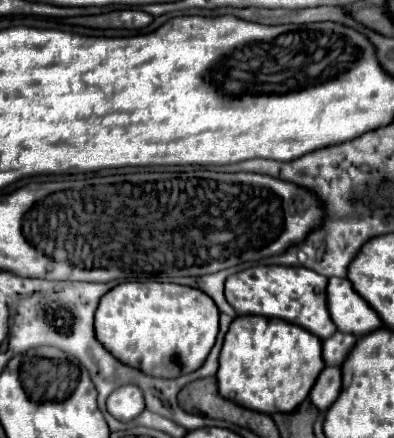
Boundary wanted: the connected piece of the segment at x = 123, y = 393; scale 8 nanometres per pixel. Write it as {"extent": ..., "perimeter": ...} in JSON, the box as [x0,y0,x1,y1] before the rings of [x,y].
{"extent":[108,384,146,422],"perimeter":[[[136,384],[116,388],[108,398],[108,412],[120,422],[132,422],[146,410],[144,392]]]}

